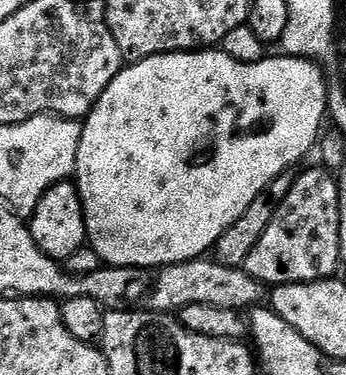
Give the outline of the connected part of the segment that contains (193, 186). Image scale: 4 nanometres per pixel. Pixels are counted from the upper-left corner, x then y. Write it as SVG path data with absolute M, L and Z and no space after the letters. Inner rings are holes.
M195 50L193 52L169 52L163 56L153 56L123 67L112 78L108 90L96 102L89 116L82 124L82 137L78 151L76 183L82 199L82 209L86 215L86 238L89 247L96 250L103 265L123 268L144 268L161 270L167 264L183 264L189 260L205 257L217 244L219 238L252 206L252 201L266 191L281 172L291 171L310 151L315 151L323 131L322 120L327 119L326 89L327 73L312 60L302 60L299 56L277 54L269 60L263 58L255 64L241 64L221 50Z

